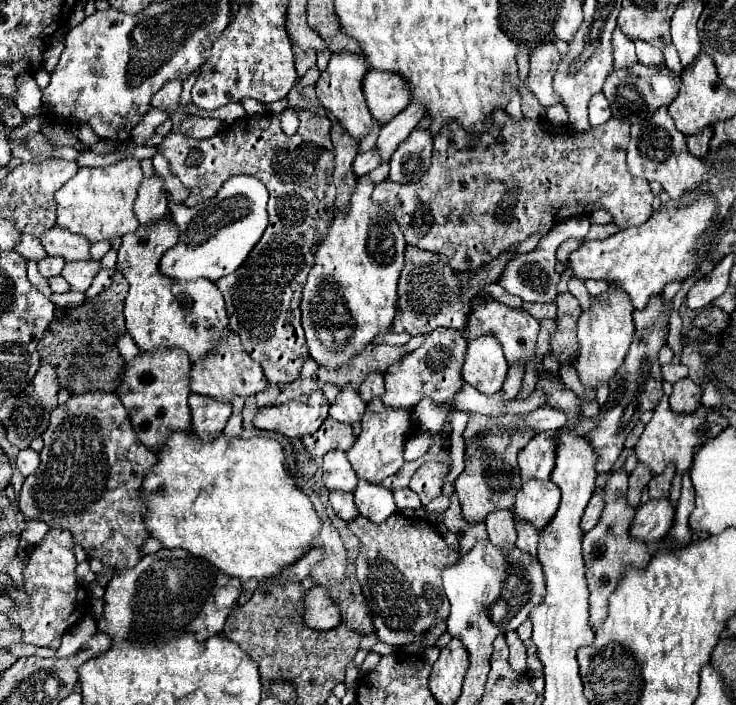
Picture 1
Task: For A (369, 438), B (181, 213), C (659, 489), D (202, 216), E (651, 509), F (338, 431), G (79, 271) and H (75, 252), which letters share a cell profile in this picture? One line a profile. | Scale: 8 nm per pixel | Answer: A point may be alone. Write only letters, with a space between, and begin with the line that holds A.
A
B D
C
E
F
G
H

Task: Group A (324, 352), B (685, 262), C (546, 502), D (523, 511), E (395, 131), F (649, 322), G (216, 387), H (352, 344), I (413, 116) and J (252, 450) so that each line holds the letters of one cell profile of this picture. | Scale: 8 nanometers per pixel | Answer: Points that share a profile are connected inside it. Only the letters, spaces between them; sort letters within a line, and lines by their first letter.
A H
B
C D
E I
F
G
J

